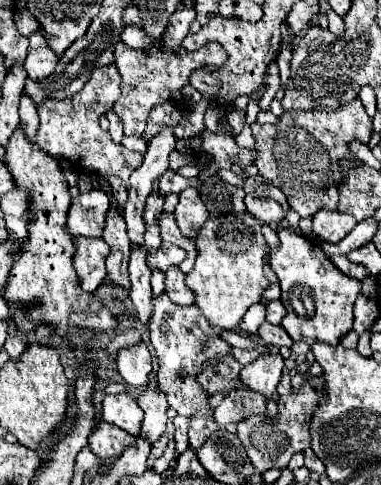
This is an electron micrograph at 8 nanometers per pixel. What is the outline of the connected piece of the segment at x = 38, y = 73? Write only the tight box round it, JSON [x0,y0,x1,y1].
[23,31,57,81]

